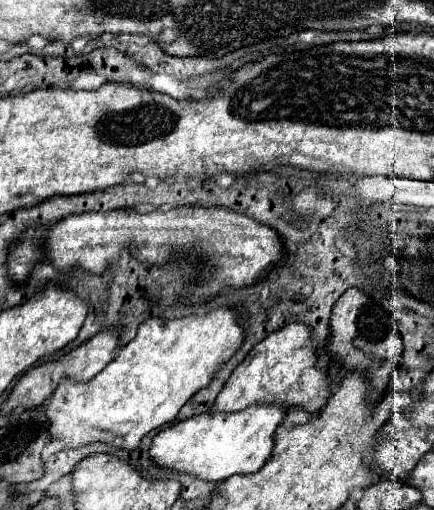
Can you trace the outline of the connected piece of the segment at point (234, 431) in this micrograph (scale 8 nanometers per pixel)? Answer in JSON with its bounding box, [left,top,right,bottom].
[149,403,287,481]

